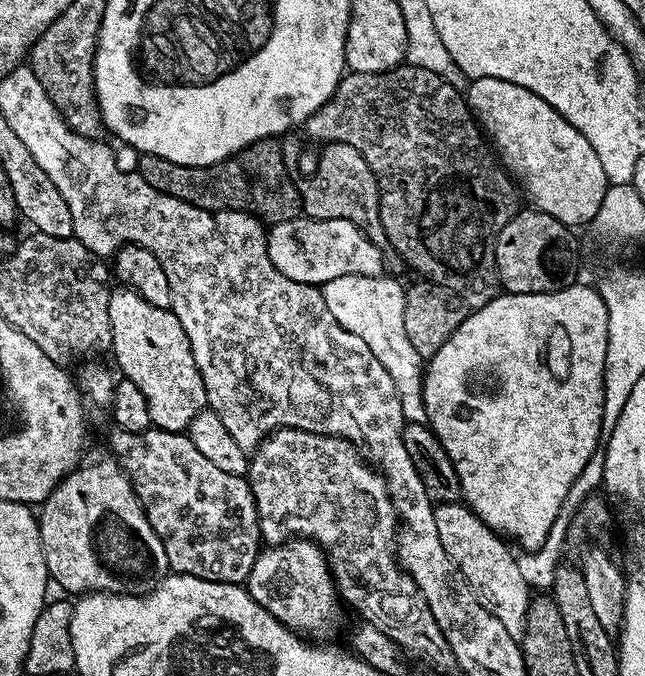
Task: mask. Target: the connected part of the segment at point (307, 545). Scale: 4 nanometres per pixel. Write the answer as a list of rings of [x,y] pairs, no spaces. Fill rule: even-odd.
[[[297,538],[287,540],[285,544],[265,547],[257,555],[246,587],[258,606],[305,638],[324,638],[320,636],[332,628],[338,589],[324,549],[313,540]]]

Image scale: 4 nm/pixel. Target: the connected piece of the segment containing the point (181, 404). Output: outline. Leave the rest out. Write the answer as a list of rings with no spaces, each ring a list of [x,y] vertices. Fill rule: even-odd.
[[[116,286],[110,294],[110,330],[111,355],[116,355],[123,379],[142,390],[152,427],[167,432],[187,430],[197,414],[208,408],[208,395],[182,322],[169,309],[150,306],[132,288]]]

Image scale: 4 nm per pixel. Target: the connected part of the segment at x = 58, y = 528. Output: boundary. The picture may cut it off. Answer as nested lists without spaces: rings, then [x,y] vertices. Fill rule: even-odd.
[[[115,459],[81,463],[57,484],[38,512],[40,541],[51,583],[68,592],[110,592],[120,598],[147,596],[169,575],[166,550],[154,534],[128,476]]]

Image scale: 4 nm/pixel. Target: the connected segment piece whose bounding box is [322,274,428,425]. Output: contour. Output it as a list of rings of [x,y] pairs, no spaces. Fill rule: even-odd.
[[[387,275],[378,277],[340,277],[326,282],[322,286],[324,301],[334,314],[334,318],[350,334],[358,334],[366,346],[386,366],[386,374],[394,381],[394,390],[398,390],[398,402],[402,402],[402,414],[410,424],[428,422],[426,402],[424,401],[424,370],[426,360],[419,356],[406,336],[406,322],[402,320],[404,313],[405,285],[396,280],[387,280]]]

